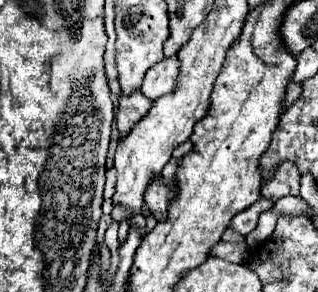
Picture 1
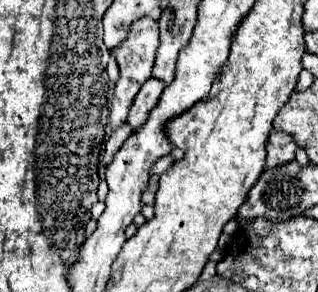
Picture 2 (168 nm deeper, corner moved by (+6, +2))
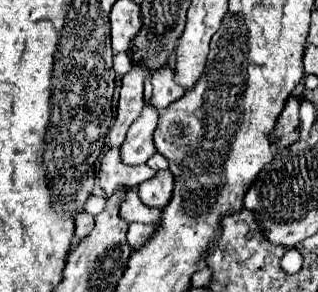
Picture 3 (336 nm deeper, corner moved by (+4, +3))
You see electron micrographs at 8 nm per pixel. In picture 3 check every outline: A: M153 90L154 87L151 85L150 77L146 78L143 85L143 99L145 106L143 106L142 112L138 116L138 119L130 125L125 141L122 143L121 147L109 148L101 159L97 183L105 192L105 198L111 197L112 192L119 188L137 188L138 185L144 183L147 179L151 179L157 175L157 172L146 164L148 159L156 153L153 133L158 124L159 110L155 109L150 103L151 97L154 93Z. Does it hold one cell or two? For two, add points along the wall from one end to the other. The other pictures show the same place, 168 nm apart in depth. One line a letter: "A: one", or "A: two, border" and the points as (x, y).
A: two, border (120, 148), (120, 159), (124, 163), (145, 164)

